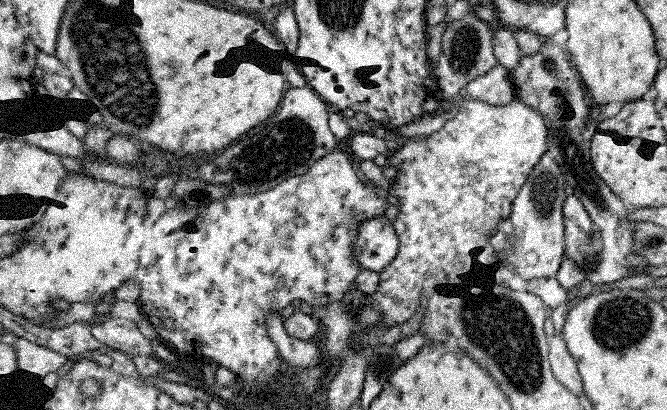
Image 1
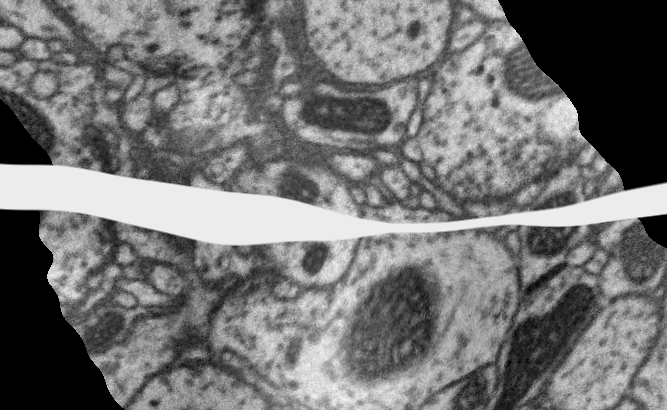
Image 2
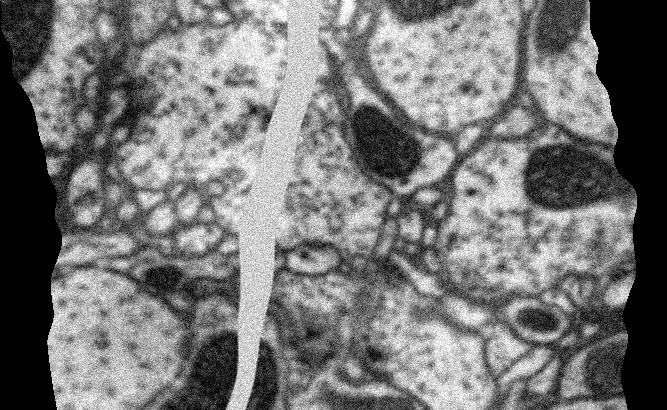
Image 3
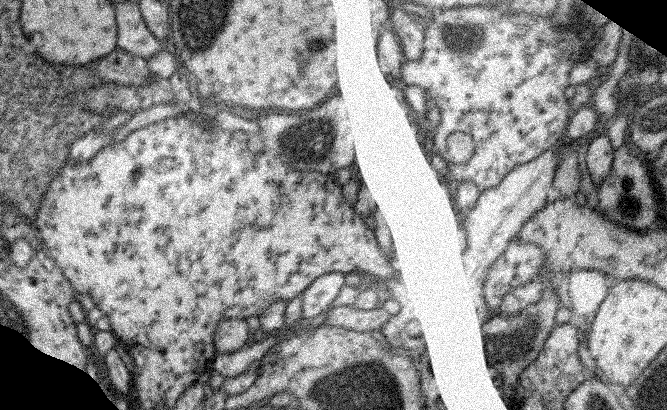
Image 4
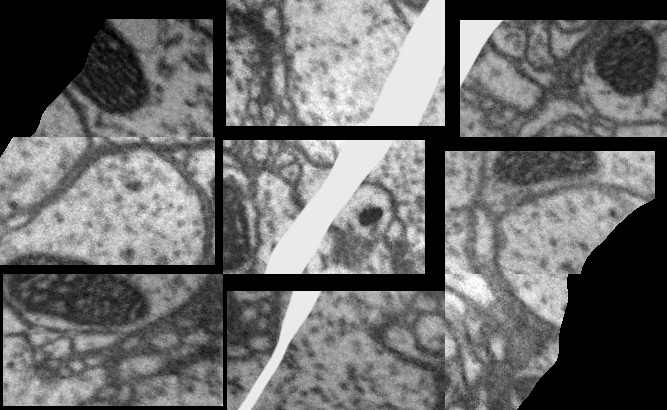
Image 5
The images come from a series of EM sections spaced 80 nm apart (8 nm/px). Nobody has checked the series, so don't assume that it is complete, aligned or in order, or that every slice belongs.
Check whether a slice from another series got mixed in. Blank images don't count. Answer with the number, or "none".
none

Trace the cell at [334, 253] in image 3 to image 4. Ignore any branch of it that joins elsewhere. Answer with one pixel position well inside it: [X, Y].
[322, 291]

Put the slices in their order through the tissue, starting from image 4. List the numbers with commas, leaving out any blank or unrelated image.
4, 3, 1, 5, 2

